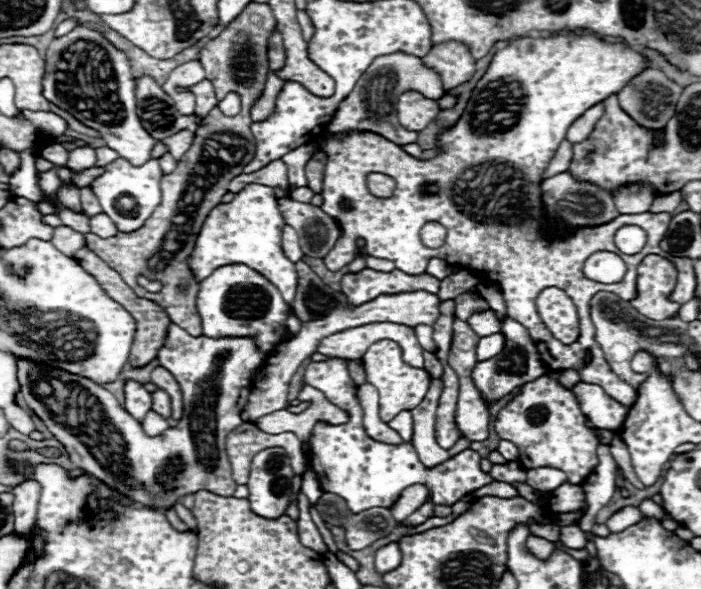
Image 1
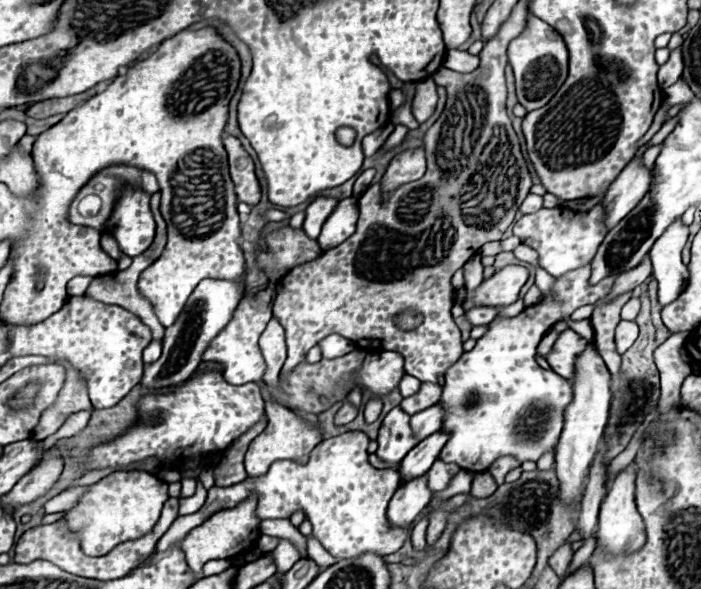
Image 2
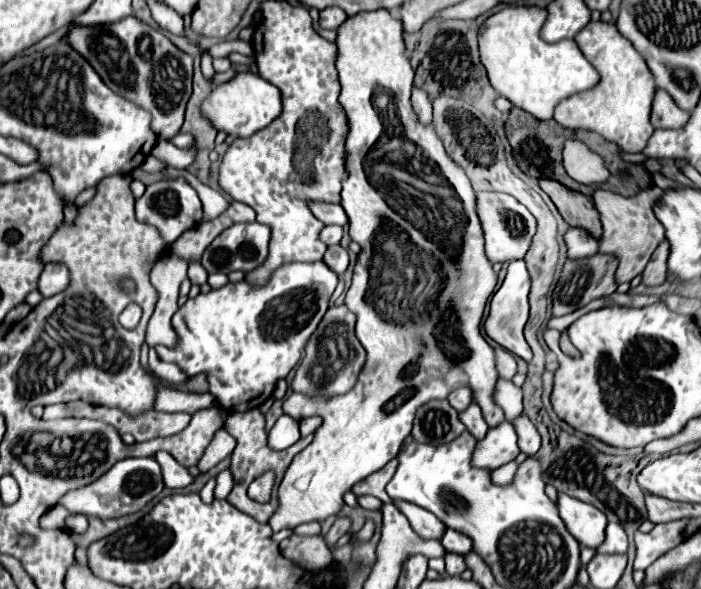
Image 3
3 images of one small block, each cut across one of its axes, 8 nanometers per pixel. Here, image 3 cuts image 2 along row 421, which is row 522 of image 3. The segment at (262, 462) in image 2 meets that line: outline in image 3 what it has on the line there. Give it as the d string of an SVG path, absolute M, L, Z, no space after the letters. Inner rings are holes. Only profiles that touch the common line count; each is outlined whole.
M374 10L374 12L360 12L360 14L358 14L358 16L352 16L352 18L348 18L348 20L346 20L346 22L344 22L344 24L342 24L342 26L340 26L340 28L338 28L338 40L336 40L336 44L338 44L338 60L336 60L336 68L338 68L338 74L340 74L340 86L342 86L342 92L340 92L340 98L338 98L338 100L340 100L340 104L342 104L342 108L344 108L344 112L346 112L346 124L348 124L348 134L346 134L346 144L344 144L344 146L346 146L346 172L348 172L348 176L346 176L346 178L344 178L344 180L342 180L342 200L340 200L340 204L342 204L342 208L344 208L344 212L346 212L346 216L348 216L348 224L350 224L350 238L352 238L352 240L354 240L354 242L358 242L358 244L360 244L360 246L362 246L362 240L360 240L360 230L362 230L362 228L360 228L360 226L362 226L362 216L364 216L364 218L366 218L366 216L390 216L390 218L392 218L392 220L394 220L394 222L396 222L396 224L398 224L398 226L396 226L396 224L394 224L394 222L388 222L388 220L384 220L384 222L382 222L382 224L380 224L380 226L378 226L378 228L376 228L376 232L374 232L374 240L372 240L372 252L370 252L370 254L372 254L372 264L370 264L370 262L368 262L368 258L366 258L366 256L364 256L364 260L362 260L362 250L360 250L360 254L358 254L358 260L356 260L356 266L354 266L354 274L352 274L352 284L350 284L350 288L348 288L348 292L346 292L346 306L348 306L348 308L350 308L350 310L352 310L352 312L354 312L354 314L356 314L356 316L358 316L358 322L356 322L356 338L358 338L358 340L360 340L360 344L364 344L364 350L366 350L366 364L364 364L364 368L362 368L362 372L360 372L360 376L358 376L358 382L356 382L356 386L354 386L354 388L352 388L352 390L350 390L350 392L346 392L346 394L340 394L340 396L322 396L322 394L316 394L316 396L306 396L306 394L300 394L300 392L294 392L294 394L290 394L290 396L288 396L288 398L286 398L286 402L284 402L284 414L288 414L288 416L292 416L292 418L294 418L294 420L302 420L302 418L306 418L306 416L314 416L314 414L316 414L316 416L322 416L322 420L324 420L324 422L322 422L322 426L320 426L320 428L318 428L318 430L316 430L316 434L314 434L314 440L312 440L312 444L310 444L310 446L306 446L306 448L304 448L304 450L302 450L302 452L300 452L300 454L296 454L296 456L294 456L294 460L292 460L292 464L290 464L290 468L288 468L288 470L286 470L286 476L284 476L284 480L282 480L282 484L280 484L280 490L278 490L278 500L280 500L280 506L278 506L278 510L276 510L276 512L274 512L274 516L272 516L272 518L270 518L270 520L268 520L268 524L270 524L270 528L272 528L272 530L274 530L274 532L278 532L278 530L282 530L282 528L294 528L294 526L298 526L298 524L302 524L302 522L310 522L310 520L318 520L318 522L320 522L320 520L326 520L326 518L328 518L328 516L332 516L332 514L338 514L338 510L340 510L340 508L342 508L342 506L344 506L344 500L342 500L342 496L344 496L344 494L346 494L346 492L348 492L348 490L352 490L352 486L354 486L354 484L358 484L358 482L362 482L362 480L364 480L364 478L368 478L368 476L370 476L370 474L374 474L374 472L378 472L378 470L380 470L380 468L384 468L384 466L386 466L386 464L388 464L388 462L390 462L390 460L392 460L392 458L396 458L396 456L398 456L398 452L400 452L400 448L402 448L402 444L404 444L404 440L406 440L406 438L408 438L408 436L410 436L410 430L412 430L412 422L414 422L414 416L416 416L416 410L418 410L418 408L420 408L420 406L424 406L424 404L426 404L426 402L430 402L430 400L446 400L446 398L448 398L448 396L450 396L450 394L452 394L452 392L454 392L454 390L456 390L456 388L460 388L460 386L466 386L466 388L470 388L470 390L472 390L472 392L474 392L474 402L478 402L478 406L480 406L480 408L482 408L482 412L484 412L484 416L486 416L486 422L490 422L490 424L492 424L492 426L498 426L498 424L502 424L502 422L504 422L504 420L506 420L506 418L504 418L504 410L502 410L502 408L500 408L500 406L498 406L498 404L496 404L496 400L494 400L494 392L496 392L496 382L498 382L498 370L496 370L496 356L494 356L494 348L492 348L492 346L490 346L490 344L488 344L488 342L486 342L486 340L484 340L484 336L482 336L482 334L480 334L480 320L482 320L482 312L484 312L484 306L486 306L486 300L488 300L488 296L490 296L490 294L492 294L492 292L494 292L494 286L496 286L496 280L498 280L498 278L496 278L496 272L494 272L494 270L492 270L492 264L490 264L490 262L488 262L488 258L486 258L486 256L484 256L484 238L482 238L482 228L480 228L480 218L478 218L478 214L476 214L476 194L474 194L474 190L472 190L472 184L470 184L470 178L468 178L468 176L466 176L466 172L464 172L464 170L462 170L462 168L460 168L460 166L458 166L458 164L456 164L456 162L454 162L454 160L452 160L452 158L450 158L450 156L448 156L448 154L446 154L446 150L444 150L444 146L442 146L442 140L440 140L440 138L438 138L438 134L436 134L436 132L434 132L434 126L432 126L432 124L422 124L422 122L420 122L420 120L418 120L418 116L416 116L416 114L414 114L414 108L412 108L412 102L410 102L410 90L412 90L412 84L414 84L414 70L412 70L412 66L410 66L410 60L408 60L408 56L406 56L406 54L404 54L404 50L406 50L406 46L404 46L404 40L402 40L402 22L398 22L398 20L396 20L396 18L392 18L392 16L390 16L390 14L388 14L388 12L386 12L386 10ZM408 142L410 142L410 144L408 144ZM408 236L410 236L410 238L408 238ZM412 242L414 242L414 244L412 244ZM420 248L422 248L422 250L420 250ZM426 252L434 252L434 254L436 254L436 258L438 258L438 260L434 260L434 258L432 258L432 256L428 256L428 254L426 254ZM416 262L428 262L428 264L432 264L432 266L434 266L434 268L432 268L432 270L430 270L430 272L428 272L428 284L426 284L426 286L424 286L424 288L422 288L422 290L420 290L420 294L422 294L422 296L420 296L420 294L414 294L414 290L416 290L416 282L418 282L418 278L408 278L408 276L406 276L406 274L408 274L408 272L406 272L406 270L408 270L408 266L412 266L412 268L414 268L414 266L416 266ZM368 264L370 264L370 266L368 266ZM368 268L370 268L370 278L368 278ZM440 268L442 268L442 270L440 270ZM442 280L444 280L444 286L442 286ZM366 284L368 284L368 300L370 300L370 302L372 302L372 304L374 304L374 308L376 308L376 310L378 310L378 314L380 314L380 316L382 316L382 318L384 318L384 320L382 320L382 318L372 318L372 304L370 304L370 302L368 302L368 300L366 300L366 296L364 296L364 294L366 294ZM436 294L438 294L438 304L430 304L430 302L432 302L432 300L434 300L434 298L436 298ZM418 296L420 296L420 298L418 298ZM426 304L430 304L430 310L428 310L428 318L416 318L416 320L410 320L410 318L414 318L414 316L420 316L420 314L424 314L424 312L426 312ZM432 306L434 306L434 308L432 308ZM412 388L414 388L414 394L412 394Z

